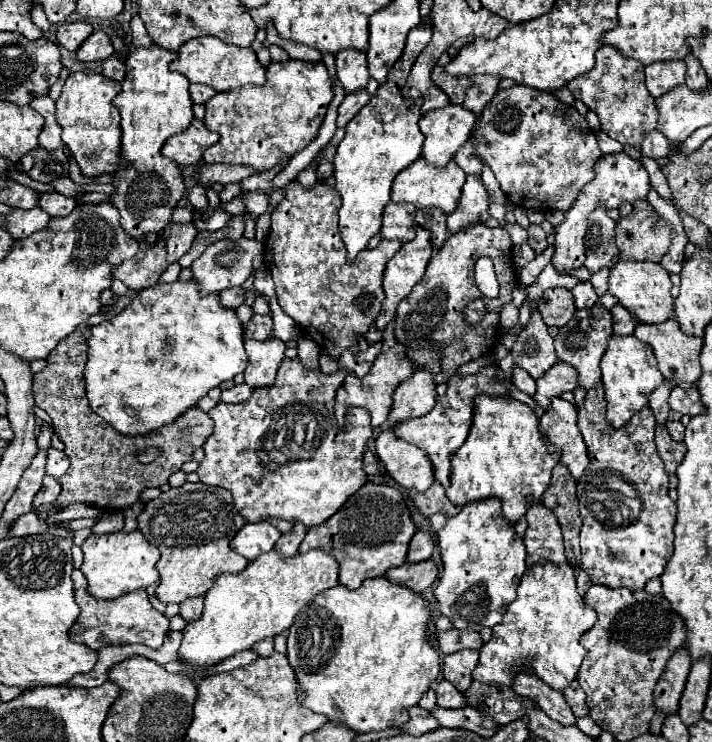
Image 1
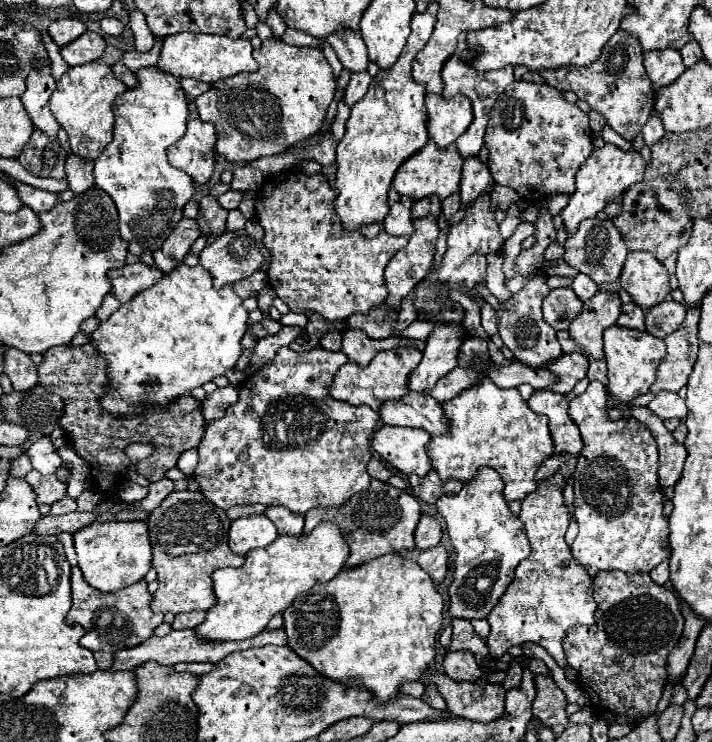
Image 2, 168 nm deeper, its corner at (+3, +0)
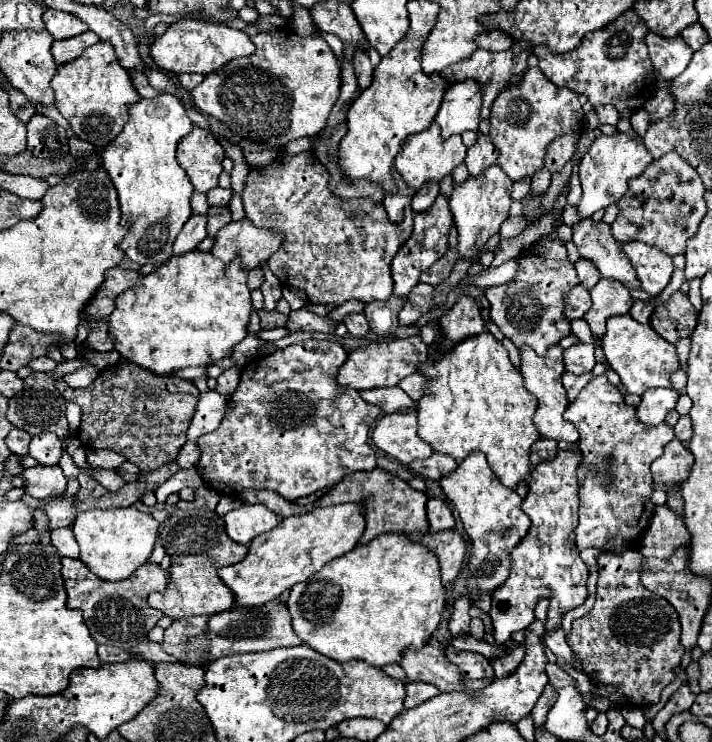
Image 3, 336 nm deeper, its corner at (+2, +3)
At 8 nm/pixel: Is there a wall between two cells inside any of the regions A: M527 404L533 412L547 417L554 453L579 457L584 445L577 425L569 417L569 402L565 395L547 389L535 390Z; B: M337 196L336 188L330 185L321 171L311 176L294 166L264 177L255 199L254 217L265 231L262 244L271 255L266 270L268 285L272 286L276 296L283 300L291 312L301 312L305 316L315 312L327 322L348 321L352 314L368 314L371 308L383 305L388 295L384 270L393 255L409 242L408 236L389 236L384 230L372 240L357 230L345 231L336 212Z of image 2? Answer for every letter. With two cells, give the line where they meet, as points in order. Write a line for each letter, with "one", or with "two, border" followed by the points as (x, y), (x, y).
A: one
B: one

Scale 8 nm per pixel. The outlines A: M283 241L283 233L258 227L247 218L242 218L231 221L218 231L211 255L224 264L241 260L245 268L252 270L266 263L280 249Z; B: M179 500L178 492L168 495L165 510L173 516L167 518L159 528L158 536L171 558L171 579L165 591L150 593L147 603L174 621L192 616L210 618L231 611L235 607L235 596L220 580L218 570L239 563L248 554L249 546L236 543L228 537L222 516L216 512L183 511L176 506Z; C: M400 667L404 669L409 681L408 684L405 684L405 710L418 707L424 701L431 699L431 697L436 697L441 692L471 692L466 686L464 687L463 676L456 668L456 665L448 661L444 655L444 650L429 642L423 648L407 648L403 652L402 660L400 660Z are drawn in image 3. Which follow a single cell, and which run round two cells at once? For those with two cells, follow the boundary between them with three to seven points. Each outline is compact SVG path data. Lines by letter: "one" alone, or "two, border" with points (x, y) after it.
A: one
B: one
C: two, border (409, 682), (427, 682), (436, 686), (441, 691)

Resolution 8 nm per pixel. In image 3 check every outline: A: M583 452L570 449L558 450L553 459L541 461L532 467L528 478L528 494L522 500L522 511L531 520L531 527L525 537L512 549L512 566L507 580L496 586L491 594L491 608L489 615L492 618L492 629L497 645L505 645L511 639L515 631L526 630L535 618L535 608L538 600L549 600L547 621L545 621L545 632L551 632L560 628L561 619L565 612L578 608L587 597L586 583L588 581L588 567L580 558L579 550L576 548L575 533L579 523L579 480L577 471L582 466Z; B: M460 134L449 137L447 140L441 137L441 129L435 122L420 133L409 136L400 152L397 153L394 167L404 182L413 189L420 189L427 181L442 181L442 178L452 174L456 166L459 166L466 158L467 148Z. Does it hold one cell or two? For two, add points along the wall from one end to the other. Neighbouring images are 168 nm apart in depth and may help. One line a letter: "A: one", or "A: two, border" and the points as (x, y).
A: one
B: one

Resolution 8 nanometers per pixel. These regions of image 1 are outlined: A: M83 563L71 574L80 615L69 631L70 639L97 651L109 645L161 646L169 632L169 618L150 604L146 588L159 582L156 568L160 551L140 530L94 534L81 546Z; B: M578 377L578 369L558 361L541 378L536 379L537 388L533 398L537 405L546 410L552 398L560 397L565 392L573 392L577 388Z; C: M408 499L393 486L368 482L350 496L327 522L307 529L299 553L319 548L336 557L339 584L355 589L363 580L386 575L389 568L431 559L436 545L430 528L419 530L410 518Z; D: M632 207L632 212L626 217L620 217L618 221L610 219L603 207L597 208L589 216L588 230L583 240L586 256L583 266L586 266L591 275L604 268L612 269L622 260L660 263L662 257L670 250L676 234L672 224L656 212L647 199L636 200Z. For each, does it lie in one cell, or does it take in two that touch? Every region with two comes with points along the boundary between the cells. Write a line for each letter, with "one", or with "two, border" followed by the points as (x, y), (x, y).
A: two, border (79, 569), (87, 582), (87, 590), (98, 598), (111, 599), (138, 587), (145, 589)
B: one
C: two, border (418, 528), (409, 540), (407, 560)
D: two, border (616, 221), (614, 240), (620, 253), (618, 256), (620, 260)

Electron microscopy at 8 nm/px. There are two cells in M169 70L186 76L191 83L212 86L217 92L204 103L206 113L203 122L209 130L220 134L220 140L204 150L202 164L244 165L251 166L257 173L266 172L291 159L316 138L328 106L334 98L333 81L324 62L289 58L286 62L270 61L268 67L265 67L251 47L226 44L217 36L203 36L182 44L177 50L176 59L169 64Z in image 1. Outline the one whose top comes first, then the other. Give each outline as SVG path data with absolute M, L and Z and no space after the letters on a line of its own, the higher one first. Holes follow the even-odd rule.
M203 36L189 40L177 50L176 59L169 64L169 70L186 76L191 83L212 86L216 92L226 92L244 85L260 86L266 83L266 69L251 47L234 46L217 38Z
M289 58L286 62L271 62L266 69L266 83L260 86L244 85L226 92L217 92L204 103L206 113L203 119L207 128L220 134L217 144L203 152L205 163L226 163L251 166L257 173L266 172L283 161L291 159L316 138L334 98L333 81L324 62L306 62Z

